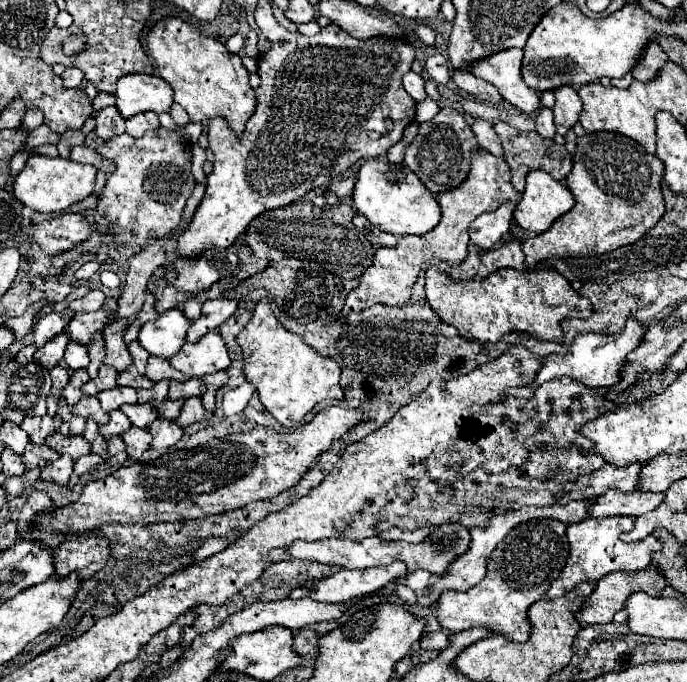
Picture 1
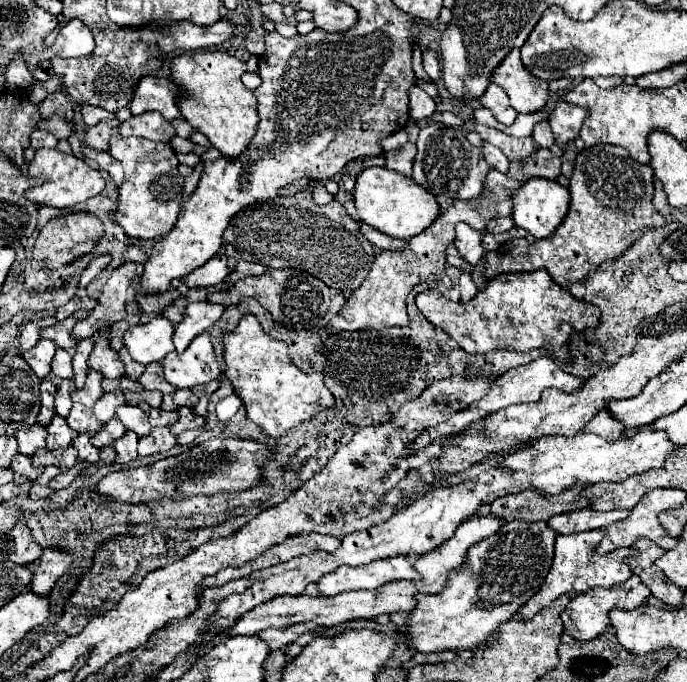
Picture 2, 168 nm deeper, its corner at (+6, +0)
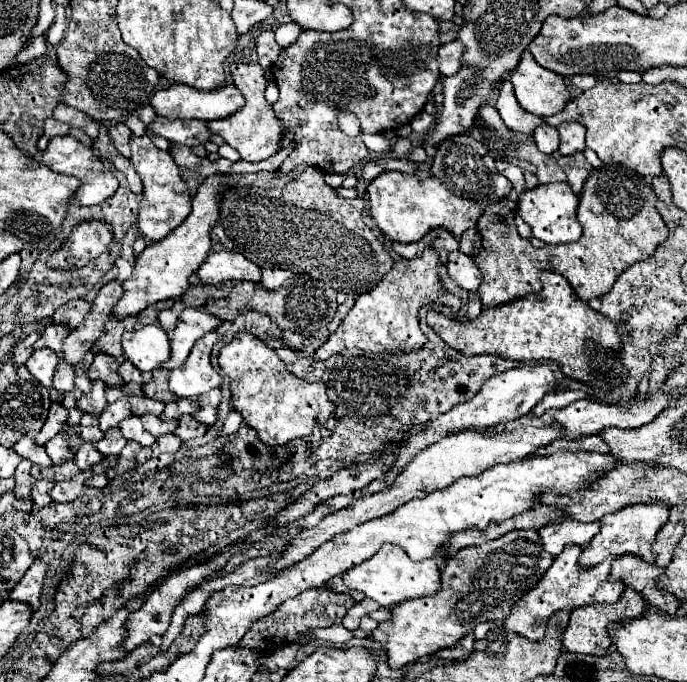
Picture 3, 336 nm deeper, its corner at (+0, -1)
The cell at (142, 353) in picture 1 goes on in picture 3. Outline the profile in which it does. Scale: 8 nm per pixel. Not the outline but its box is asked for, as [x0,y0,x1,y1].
[119,361,147,385]

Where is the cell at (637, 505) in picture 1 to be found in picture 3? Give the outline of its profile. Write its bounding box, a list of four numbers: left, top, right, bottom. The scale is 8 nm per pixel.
[539,519,599,555]

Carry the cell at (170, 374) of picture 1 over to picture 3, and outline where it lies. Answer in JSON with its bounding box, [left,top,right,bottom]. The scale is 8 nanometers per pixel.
[143,369,177,403]

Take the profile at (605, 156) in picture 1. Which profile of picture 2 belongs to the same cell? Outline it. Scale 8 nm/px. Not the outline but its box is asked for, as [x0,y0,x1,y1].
[485,144,665,288]

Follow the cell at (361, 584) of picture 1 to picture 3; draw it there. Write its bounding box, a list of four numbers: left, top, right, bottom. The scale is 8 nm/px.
[341,545,441,607]

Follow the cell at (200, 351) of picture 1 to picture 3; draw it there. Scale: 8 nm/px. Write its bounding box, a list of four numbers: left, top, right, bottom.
[169,331,223,399]

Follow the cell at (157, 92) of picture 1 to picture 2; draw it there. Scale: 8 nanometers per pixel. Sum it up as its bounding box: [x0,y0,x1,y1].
[129,76,183,122]

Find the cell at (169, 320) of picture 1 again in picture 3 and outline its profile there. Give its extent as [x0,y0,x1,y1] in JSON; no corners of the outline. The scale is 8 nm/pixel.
[123,325,171,371]

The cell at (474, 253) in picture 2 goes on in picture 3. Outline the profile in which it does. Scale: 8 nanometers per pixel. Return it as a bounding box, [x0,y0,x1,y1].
[449,251,481,291]

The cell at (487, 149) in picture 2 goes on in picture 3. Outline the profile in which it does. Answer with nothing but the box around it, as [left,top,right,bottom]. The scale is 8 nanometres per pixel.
[495,159,525,193]

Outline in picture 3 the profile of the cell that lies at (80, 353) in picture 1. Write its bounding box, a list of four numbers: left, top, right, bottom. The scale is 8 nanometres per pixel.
[53,361,75,393]

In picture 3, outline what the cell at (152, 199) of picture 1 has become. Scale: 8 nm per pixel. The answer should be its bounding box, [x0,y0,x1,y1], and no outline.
[129,135,191,241]

